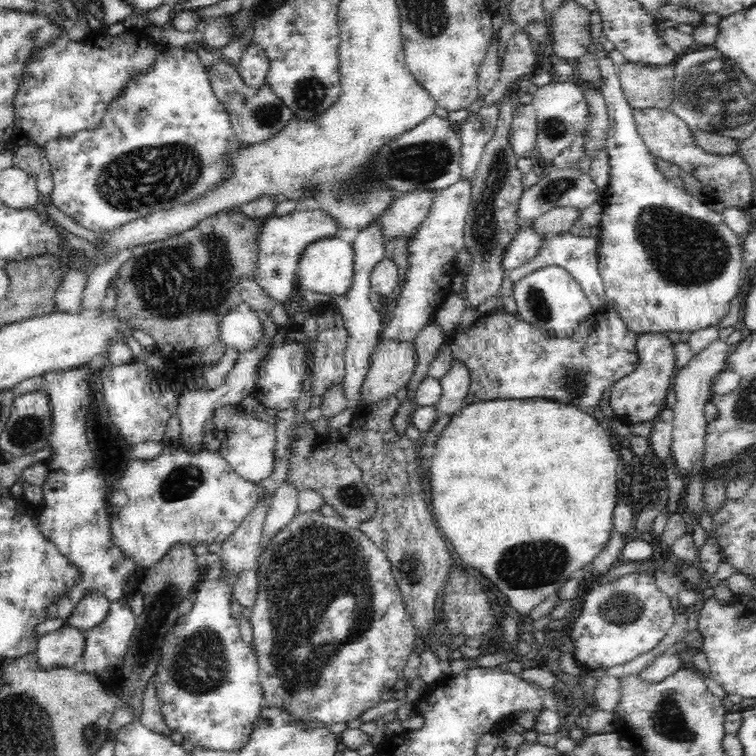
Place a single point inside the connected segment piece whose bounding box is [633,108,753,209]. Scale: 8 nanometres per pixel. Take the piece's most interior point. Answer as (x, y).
(666, 135)

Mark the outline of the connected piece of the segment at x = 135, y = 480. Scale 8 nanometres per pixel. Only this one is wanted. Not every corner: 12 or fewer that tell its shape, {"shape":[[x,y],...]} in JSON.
{"shape":[[220,450],[135,460],[108,499],[141,568],[224,543],[258,501]]}

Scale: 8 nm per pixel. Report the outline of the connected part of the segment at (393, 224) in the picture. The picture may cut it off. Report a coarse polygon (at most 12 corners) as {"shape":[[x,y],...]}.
{"shape":[[433,189],[398,191],[380,216],[382,238],[413,235]]}

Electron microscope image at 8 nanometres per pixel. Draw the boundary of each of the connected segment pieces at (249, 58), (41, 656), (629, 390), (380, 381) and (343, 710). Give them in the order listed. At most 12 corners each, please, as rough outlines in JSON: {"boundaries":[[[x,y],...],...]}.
{"boundaries":[[[245,47],[237,67],[250,88],[266,80],[270,61],[261,47]],[[67,623],[37,640],[42,669],[74,669],[83,631]],[[668,333],[638,335],[640,363],[614,383],[609,405],[624,424],[665,409],[676,366]],[[381,338],[359,408],[396,394],[413,375],[413,342]],[[297,513],[257,558],[263,708],[357,720],[413,619],[353,522]]]}

